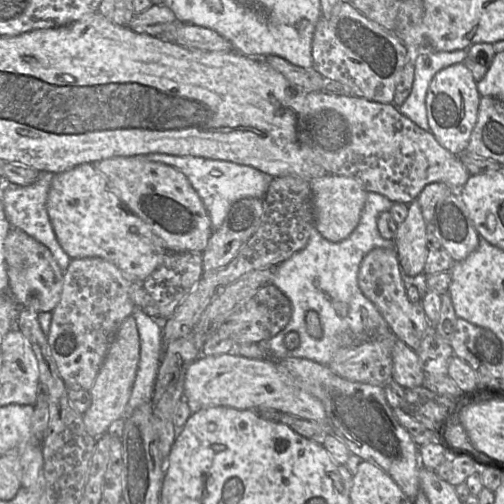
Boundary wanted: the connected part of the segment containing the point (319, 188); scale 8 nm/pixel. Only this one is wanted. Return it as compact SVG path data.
M327 173L310 182L316 229L328 241L346 239L359 223L368 192L359 181L348 176Z

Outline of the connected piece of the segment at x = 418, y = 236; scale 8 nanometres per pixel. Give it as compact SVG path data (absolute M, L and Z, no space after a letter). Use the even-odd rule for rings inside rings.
M417 198L407 205L407 217L398 225L394 238L395 250L403 273L416 276L423 272L429 251L426 244L426 222Z

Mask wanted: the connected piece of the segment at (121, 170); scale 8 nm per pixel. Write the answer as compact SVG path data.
M144 155L115 156L91 163L116 189L133 213L145 221L169 251L202 253L212 235L208 212L190 184L178 169L147 159Z

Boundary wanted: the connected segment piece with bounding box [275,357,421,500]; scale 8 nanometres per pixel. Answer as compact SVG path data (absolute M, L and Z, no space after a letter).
M289 357L275 361L323 403L326 412L325 426L330 434L344 443L351 454L380 467L409 499L415 499L420 490L418 446L396 419L393 408L386 400L383 386L346 380L334 374L327 365L305 358Z

